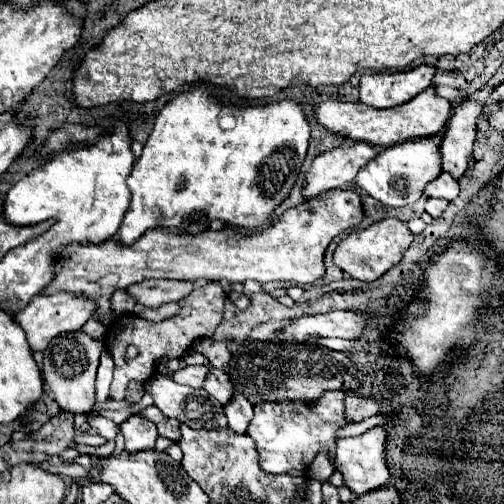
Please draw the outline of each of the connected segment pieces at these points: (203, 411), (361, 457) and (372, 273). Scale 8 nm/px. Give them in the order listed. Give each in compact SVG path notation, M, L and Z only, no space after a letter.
M155 374L151 378L143 382L143 388L145 388L145 392L149 392L153 396L153 404L163 414L167 414L169 418L177 418L179 422L187 424L189 428L207 428L207 430L211 430L211 428L223 428L223 426L227 426L223 404L219 404L217 400L213 400L213 396L205 396L205 392L201 392L201 388L195 390L195 388L189 388L189 386L175 384L165 374Z
M371 428L361 436L355 438L339 438L337 440L337 450L335 450L335 470L343 474L343 484L353 492L353 494L365 494L375 488L381 488L389 480L389 468L385 464L385 438L387 432L383 428Z
M385 218L385 220L373 224L365 230L351 232L347 238L343 238L337 244L333 258L335 258L335 264L343 272L351 274L357 280L373 282L403 258L403 254L405 254L405 250L409 248L411 242L413 242L413 234L409 232L405 222L401 222L397 218Z

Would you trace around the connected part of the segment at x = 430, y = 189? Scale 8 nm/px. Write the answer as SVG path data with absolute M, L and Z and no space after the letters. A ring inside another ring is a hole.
M441 172L433 182L427 184L425 196L427 198L445 198L445 200L455 200L459 194L459 184L453 176Z

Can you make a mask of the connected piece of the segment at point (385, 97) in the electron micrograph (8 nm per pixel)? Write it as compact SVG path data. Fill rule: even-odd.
M421 64L407 72L395 74L363 74L361 76L361 102L373 108L393 108L409 102L419 92L431 86L435 66Z

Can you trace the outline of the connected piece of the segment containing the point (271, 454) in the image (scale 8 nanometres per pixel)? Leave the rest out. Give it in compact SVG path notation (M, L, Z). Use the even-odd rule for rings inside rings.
M327 390L319 400L279 400L261 402L253 406L253 420L247 434L255 440L259 452L259 466L271 474L287 474L291 470L305 472L319 450L331 450L337 440L337 430L345 426L343 418L343 390Z

